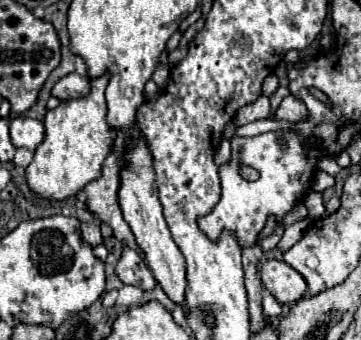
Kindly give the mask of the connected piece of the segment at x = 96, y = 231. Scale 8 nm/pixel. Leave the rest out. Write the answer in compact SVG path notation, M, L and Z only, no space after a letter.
M80 223L80 229L82 229L82 239L86 243L90 243L92 247L100 245L102 243L102 235L100 235L100 227L96 223Z

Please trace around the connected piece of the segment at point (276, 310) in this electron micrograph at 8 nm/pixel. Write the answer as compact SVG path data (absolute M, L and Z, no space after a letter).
M266 295L266 297L264 297L262 307L264 307L264 313L270 315L270 317L278 317L278 315L282 315L282 305L280 305L272 295Z

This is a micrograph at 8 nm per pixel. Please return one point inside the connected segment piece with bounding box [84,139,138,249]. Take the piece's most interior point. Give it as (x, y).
(102, 194)

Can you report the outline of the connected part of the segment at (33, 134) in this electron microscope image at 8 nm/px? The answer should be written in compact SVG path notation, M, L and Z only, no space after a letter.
M16 117L10 123L10 137L16 147L36 149L44 139L44 123L30 117Z

